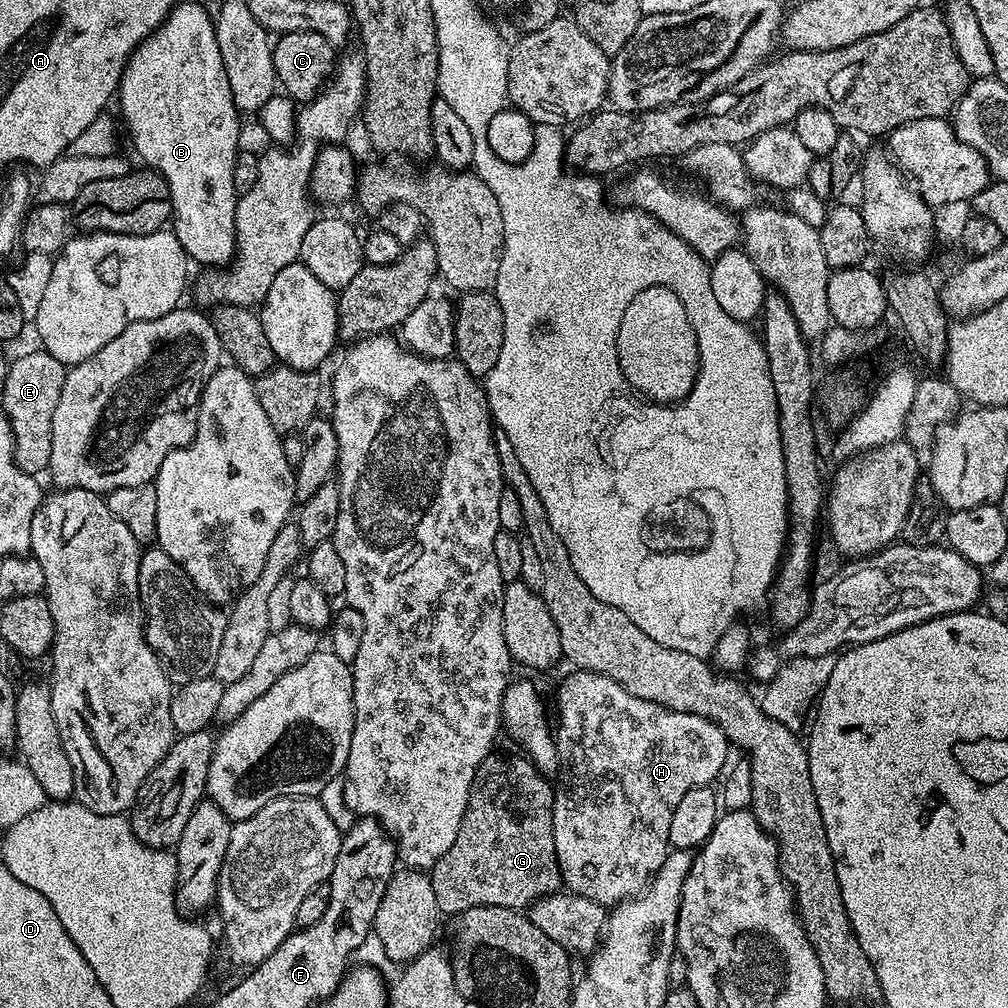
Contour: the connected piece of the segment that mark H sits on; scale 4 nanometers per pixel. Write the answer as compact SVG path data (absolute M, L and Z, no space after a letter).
M579 670L569 671L569 676L560 684L556 692L556 708L560 711L560 725L554 728L555 744L559 756L558 777L560 781L554 784L554 850L560 863L560 874L565 889L579 896L590 898L594 902L605 906L615 906L622 900L631 900L633 896L639 896L649 884L652 877L666 862L670 851L670 821L678 802L690 790L695 788L707 788L713 782L712 779L719 777L725 771L729 763L730 745L726 734L714 721L699 716L697 712L679 712L670 710L666 706L658 706L654 702L646 702L646 698L634 698L630 690L618 686L614 678L606 678L602 674L582 672Z

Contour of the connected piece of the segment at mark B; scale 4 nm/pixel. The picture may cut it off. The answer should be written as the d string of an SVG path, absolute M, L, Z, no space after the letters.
M177 3L168 19L132 51L132 57L128 59L128 64L124 68L124 73L120 79L118 104L119 100L120 112L124 115L125 126L128 127L128 136L132 139L137 154L148 163L145 165L151 171L160 174L160 177L166 182L166 186L170 190L174 231L178 242L182 246L184 255L188 257L189 261L196 263L197 260L200 264L208 264L204 266L231 265L236 254L236 201L238 199L238 193L234 190L234 162L236 161L236 153L241 151L242 148L242 144L240 144L240 120L242 120L242 114L236 109L234 94L230 90L230 78L226 78L226 66L222 66L222 50L218 50L216 21L210 15L210 12L208 16L207 10L200 4Z

